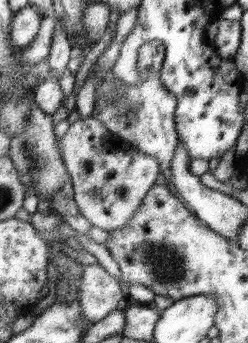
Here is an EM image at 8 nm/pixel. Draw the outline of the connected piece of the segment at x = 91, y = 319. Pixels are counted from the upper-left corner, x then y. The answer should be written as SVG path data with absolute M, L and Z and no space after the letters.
M98 263L83 266L79 304L89 324L97 323L127 302L127 290Z

